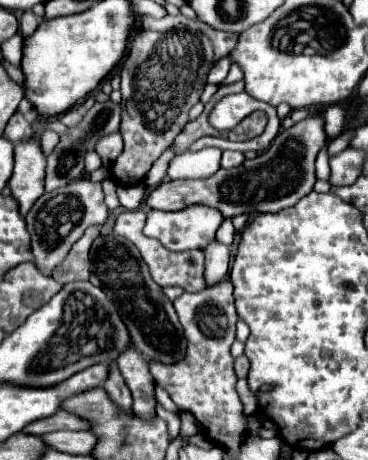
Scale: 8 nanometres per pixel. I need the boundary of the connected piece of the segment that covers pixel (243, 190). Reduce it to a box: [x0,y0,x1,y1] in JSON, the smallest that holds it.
[145,115,327,219]

